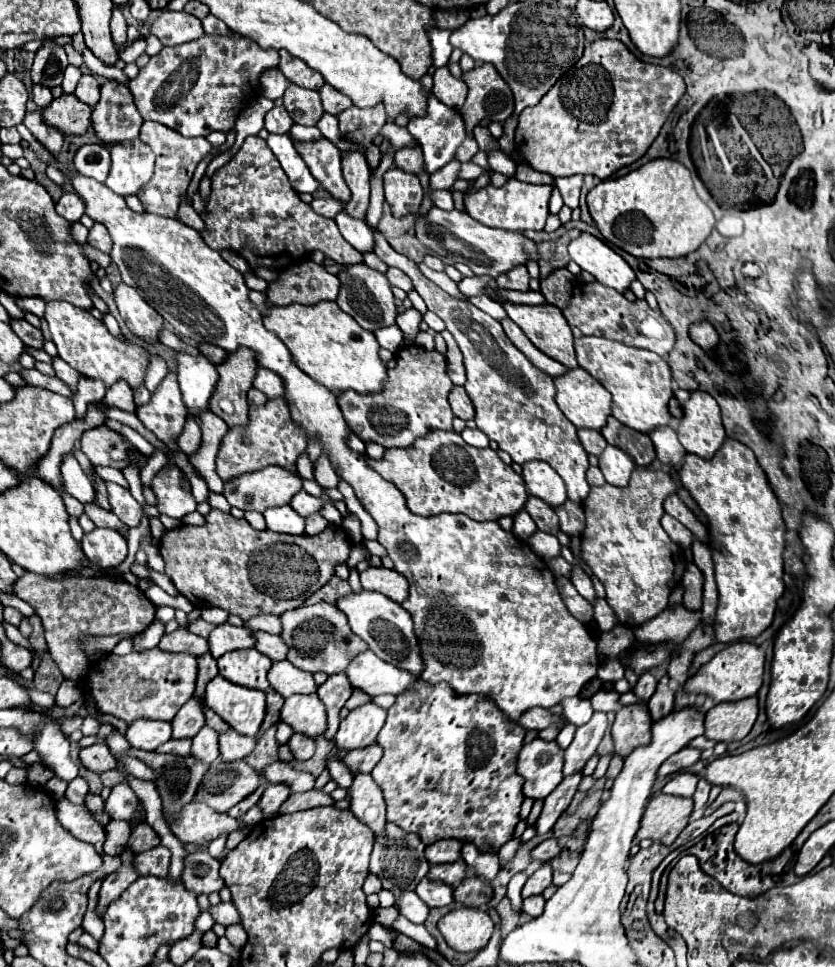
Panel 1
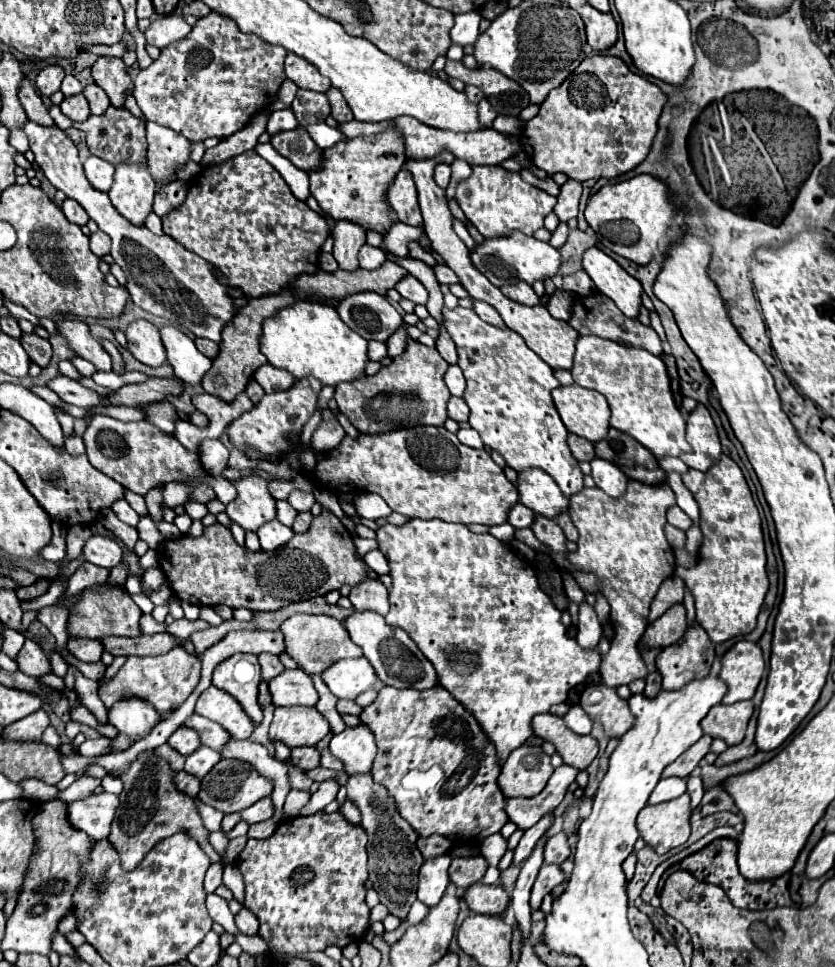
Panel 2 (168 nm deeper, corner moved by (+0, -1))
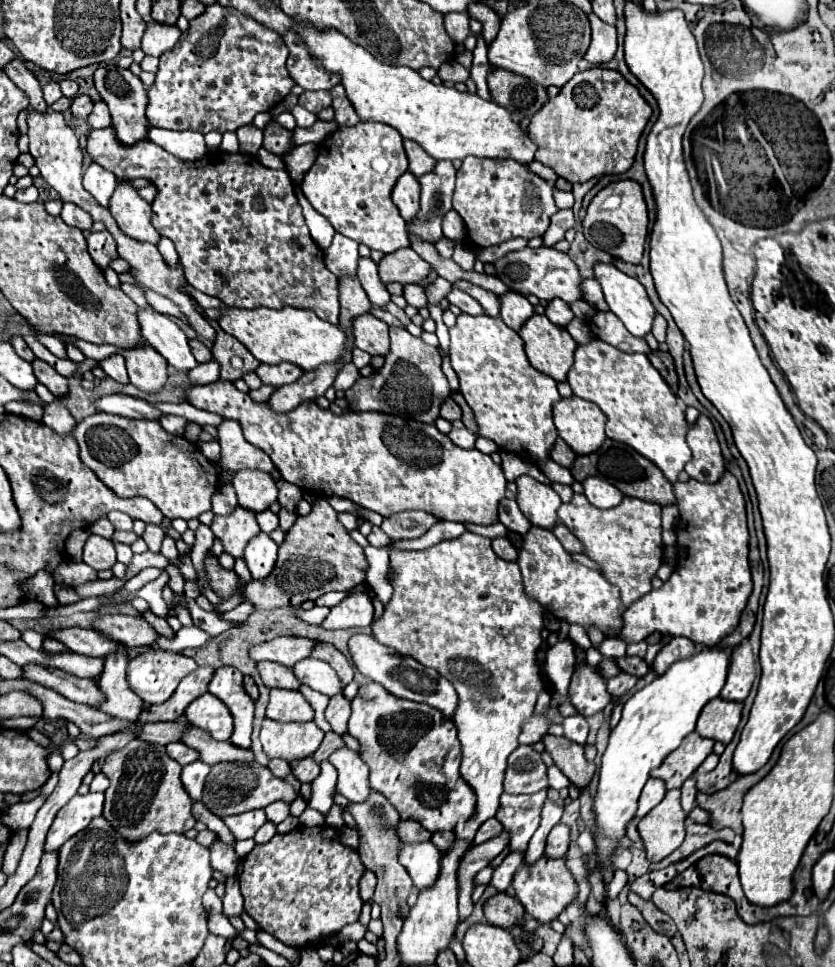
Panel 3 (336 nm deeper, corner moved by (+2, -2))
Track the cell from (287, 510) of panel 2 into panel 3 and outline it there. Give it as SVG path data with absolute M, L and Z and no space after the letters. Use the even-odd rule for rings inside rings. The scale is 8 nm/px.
M267 509L267 511L257 513L257 515L255 515L255 519L257 519L257 525L259 525L259 529L261 529L263 533L271 533L273 529L277 529L277 527L279 527L279 519L277 519L277 515L275 515L275 513L271 513L269 509Z

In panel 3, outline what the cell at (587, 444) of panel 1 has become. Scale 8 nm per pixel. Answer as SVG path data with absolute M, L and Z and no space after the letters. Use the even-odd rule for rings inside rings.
M557 439L551 449L551 461L555 461L561 467L571 467L573 459L575 459L575 453L565 445L563 439Z

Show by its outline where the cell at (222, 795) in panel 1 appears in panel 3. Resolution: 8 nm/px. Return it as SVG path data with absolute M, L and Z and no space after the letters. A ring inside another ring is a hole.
M233 761L233 763L217 763L211 767L211 773L207 775L205 781L205 789L203 789L203 805L215 813L217 817L227 817L227 815L239 815L245 811L253 811L253 809L265 809L267 805L275 803L275 801L285 801L285 803L293 803L297 799L295 789L271 775L271 771L255 761Z

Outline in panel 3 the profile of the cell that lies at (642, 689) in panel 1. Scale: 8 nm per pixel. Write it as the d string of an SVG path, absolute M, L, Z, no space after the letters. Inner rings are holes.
M619 673L619 675L615 675L615 677L605 679L607 691L609 691L613 697L619 697L619 695L627 693L635 683L637 683L637 677L635 677L635 675L629 675L629 673Z

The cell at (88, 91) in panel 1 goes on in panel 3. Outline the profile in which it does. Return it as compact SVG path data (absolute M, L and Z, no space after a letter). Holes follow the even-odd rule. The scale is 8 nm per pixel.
M97 101L95 107L93 107L93 113L89 115L89 125L93 129L105 129L111 125L111 115L109 115L109 109L105 105L105 101Z

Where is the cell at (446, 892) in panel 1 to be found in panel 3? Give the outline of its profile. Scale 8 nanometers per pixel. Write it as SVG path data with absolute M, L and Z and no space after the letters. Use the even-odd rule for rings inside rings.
M401 841L399 863L407 869L413 885L425 889L427 885L433 885L439 875L441 851L431 841L423 841L419 845L407 845Z

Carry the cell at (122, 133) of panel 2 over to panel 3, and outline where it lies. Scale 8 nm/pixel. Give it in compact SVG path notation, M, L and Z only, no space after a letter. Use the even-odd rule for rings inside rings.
M113 127L93 129L89 133L87 151L95 163L111 171L117 179L143 177L157 187L155 201L151 203L153 227L175 243L189 285L221 299L227 307L301 307L315 311L333 325L339 323L339 279L325 267L325 255L309 235L287 171L267 169L249 153L227 153L217 149L197 161L183 161L151 141L125 147L117 141Z

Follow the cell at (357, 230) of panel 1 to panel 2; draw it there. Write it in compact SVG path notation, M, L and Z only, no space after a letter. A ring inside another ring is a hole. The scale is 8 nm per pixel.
M363 244L361 246L361 252L359 252L359 266L365 268L365 270L375 270L379 268L383 262L385 262L385 252L381 248L375 248L375 246L369 246L369 244Z

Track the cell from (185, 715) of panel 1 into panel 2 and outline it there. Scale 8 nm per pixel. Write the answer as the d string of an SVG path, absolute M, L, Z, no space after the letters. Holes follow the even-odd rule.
M179 726L167 742L171 748L179 750L183 756L189 756L191 752L195 752L201 746L201 742L197 740L197 732L193 732L191 728L185 728L185 726Z

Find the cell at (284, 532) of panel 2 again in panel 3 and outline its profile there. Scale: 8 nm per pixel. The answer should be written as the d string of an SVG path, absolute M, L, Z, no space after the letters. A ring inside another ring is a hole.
M259 533L255 539L249 541L245 549L245 563L251 573L251 579L261 581L263 577L267 577L275 567L275 559L277 545L269 539L267 533Z

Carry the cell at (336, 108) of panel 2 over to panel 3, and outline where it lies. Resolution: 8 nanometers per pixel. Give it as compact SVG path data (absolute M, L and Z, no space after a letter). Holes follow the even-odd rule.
M337 85L331 89L331 95L333 95L333 109L335 109L335 121L339 125L355 125L359 123L359 115L355 113L351 101L347 101L347 95L345 95L345 89L343 85Z

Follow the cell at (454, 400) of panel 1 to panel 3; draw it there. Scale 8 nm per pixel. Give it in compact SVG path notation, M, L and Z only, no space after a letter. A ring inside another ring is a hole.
M447 397L447 399L443 401L443 405L441 405L441 417L447 419L447 421L461 419L461 409L459 409L459 405L457 405L451 397Z

